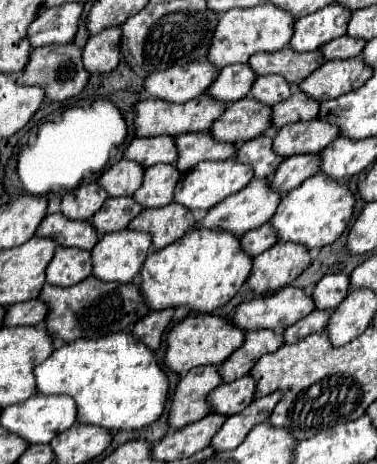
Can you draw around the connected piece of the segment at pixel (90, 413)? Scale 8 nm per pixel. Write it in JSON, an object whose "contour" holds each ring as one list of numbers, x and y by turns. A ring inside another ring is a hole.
{"contour":[[130,331,110,333,100,339,80,339,56,349,42,365,34,369,38,393,70,395,78,405,78,421,100,425,108,431,142,429,164,413,168,403,168,377,156,359,156,353,146,347],[132,369,142,369,132,375]]}

